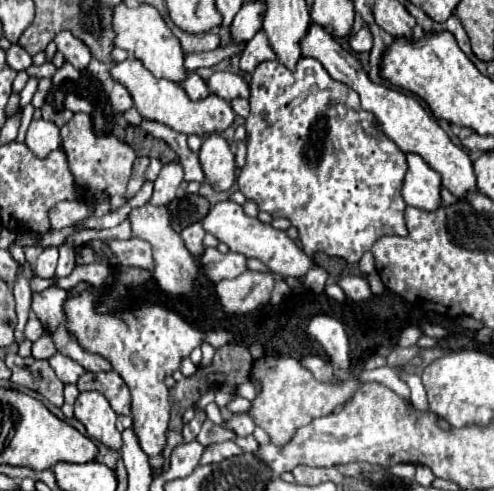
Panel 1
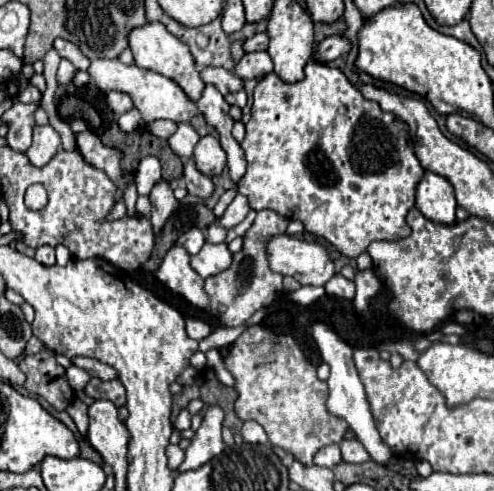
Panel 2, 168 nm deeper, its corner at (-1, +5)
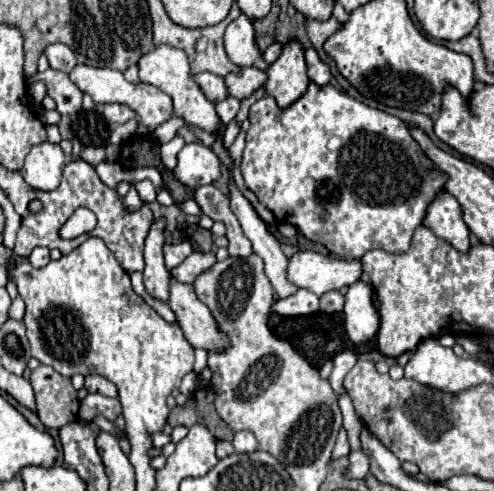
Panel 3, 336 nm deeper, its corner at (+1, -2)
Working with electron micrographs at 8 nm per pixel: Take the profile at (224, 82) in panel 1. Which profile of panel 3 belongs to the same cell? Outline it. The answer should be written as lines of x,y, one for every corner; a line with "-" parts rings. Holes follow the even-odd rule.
200,72
200,74
194,76
194,80
202,88
206,98
212,100
214,104
228,98
228,88
226,88
222,76
216,76
216,74
210,74
210,72

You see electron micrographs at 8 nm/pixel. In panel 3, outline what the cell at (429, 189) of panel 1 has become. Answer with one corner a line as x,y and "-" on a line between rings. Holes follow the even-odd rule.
442,192
428,206
424,226
430,228
438,238
446,240
460,252
468,252
470,248
470,230
464,224
462,208
454,196

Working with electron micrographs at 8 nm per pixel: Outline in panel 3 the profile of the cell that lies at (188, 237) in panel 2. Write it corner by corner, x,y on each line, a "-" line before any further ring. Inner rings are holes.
180,242
180,244
166,244
164,246
164,264
168,270
176,268
188,254
192,252
192,246
188,242

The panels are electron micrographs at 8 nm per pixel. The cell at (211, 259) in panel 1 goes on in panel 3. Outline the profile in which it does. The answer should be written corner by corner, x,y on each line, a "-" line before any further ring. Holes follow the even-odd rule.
192,252
180,266
176,266
176,268
170,270
170,276
176,278
178,282
182,282
182,284
192,284
194,278
196,278
200,272
208,270
214,262
216,262
214,252
208,252
208,254

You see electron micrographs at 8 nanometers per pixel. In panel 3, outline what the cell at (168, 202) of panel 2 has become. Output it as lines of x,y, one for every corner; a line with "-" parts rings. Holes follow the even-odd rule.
156,220
148,232
148,238
146,238
144,284
146,284
146,292
150,296
154,296
156,300
168,302
170,272
164,266
162,246
164,246
164,220

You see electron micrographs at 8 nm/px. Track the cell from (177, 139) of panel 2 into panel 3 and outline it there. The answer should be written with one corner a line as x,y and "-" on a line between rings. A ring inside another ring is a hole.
176,136
170,142
160,146
160,160
168,170
176,168
176,154
182,150
182,146
184,146
184,140
180,136

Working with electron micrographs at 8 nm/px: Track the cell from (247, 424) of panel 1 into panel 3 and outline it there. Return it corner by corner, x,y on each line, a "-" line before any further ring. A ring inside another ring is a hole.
246,430
244,432
236,432
232,444
234,444
236,454
248,454
248,452
258,450
258,442
256,442
254,434
252,432
246,432

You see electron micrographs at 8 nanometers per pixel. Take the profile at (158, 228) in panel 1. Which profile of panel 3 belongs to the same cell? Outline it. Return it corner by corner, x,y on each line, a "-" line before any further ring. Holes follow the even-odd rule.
170,280
170,308
176,314
176,324
182,328
192,348
220,352
228,348
228,336
220,332
212,312
202,304
190,284

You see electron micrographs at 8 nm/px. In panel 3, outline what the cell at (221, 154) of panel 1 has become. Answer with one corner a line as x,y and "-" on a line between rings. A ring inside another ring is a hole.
202,142
186,144
178,152
178,166
174,168
174,176
188,188
212,184
220,178
220,158

